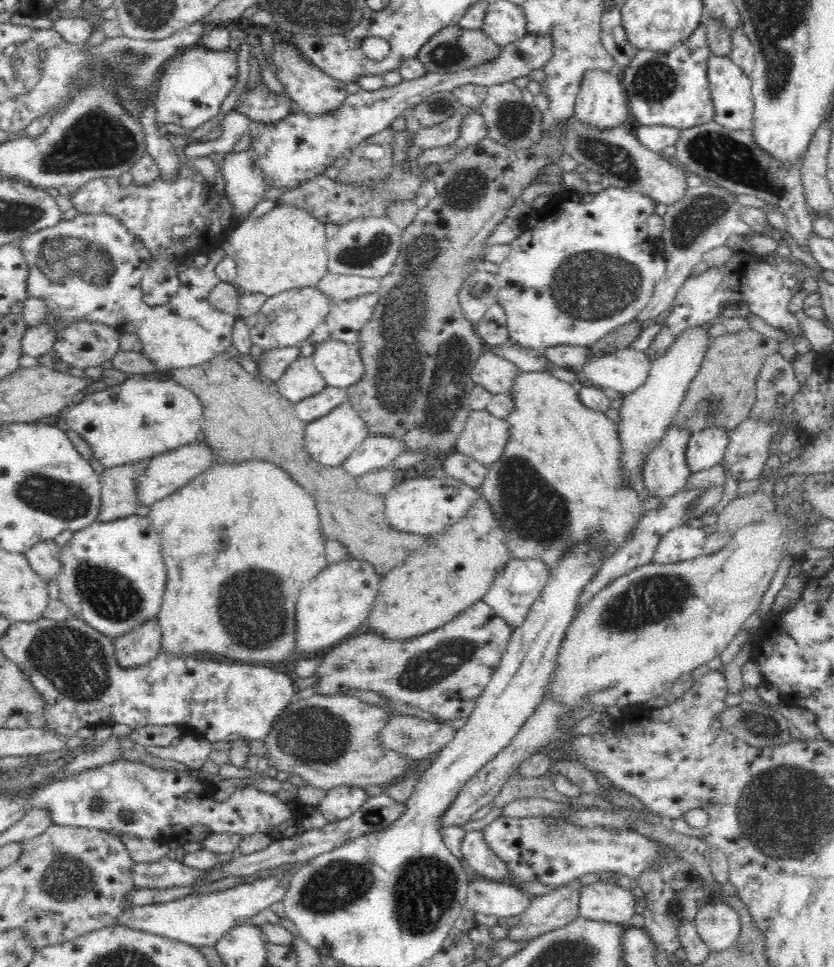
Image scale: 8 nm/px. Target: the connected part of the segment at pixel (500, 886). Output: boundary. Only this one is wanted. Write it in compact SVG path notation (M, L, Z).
M478 879L468 884L466 908L486 916L512 920L526 912L530 903L530 898L514 884L488 879Z

